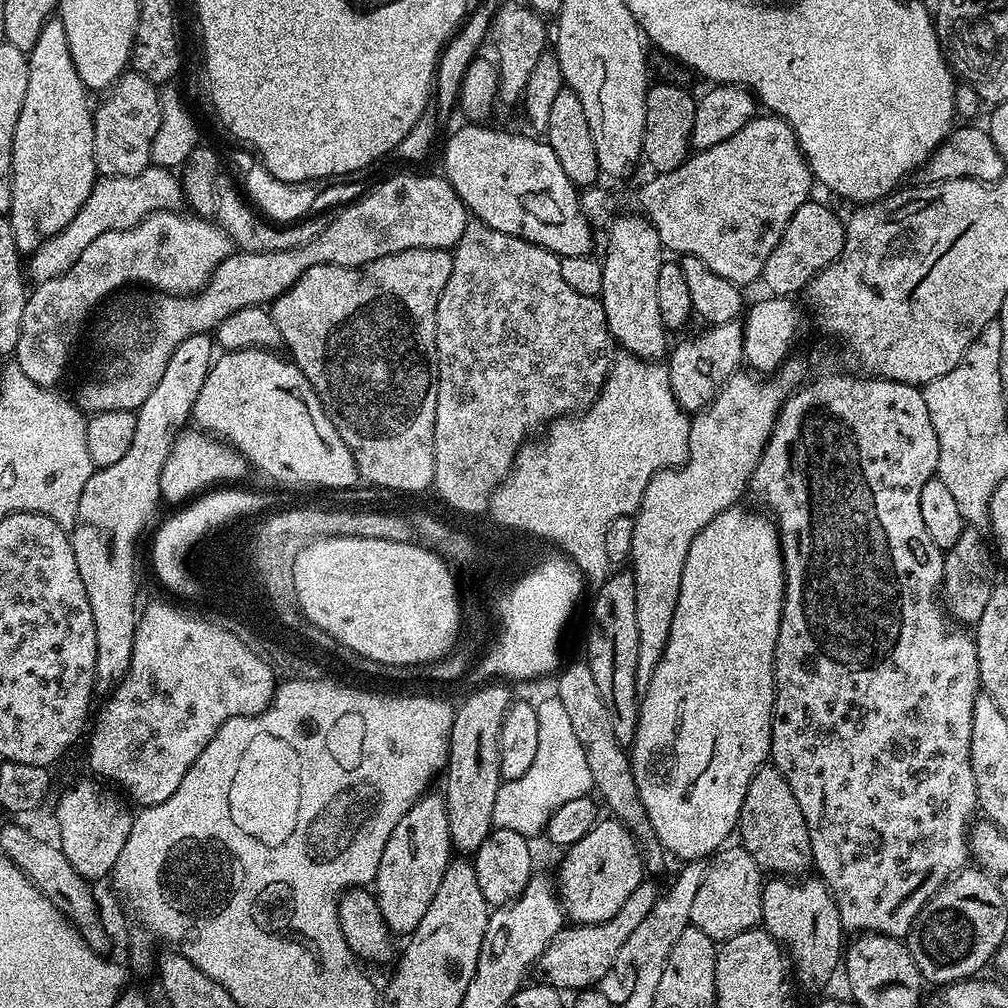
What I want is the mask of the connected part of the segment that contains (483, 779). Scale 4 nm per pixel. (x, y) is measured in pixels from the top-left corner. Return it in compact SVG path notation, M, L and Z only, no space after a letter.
M488 682L472 690L472 693L455 709L452 717L452 733L448 739L448 762L446 775L443 777L442 795L446 806L446 822L450 826L450 838L453 849L460 854L475 854L494 829L492 815L494 814L494 798L498 794L502 777L500 774L500 731L504 721L504 713L509 704L513 703L511 696L500 682Z

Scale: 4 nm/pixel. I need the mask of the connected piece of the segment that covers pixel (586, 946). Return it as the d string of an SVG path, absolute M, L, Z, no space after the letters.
M651 879L641 880L634 894L626 898L622 910L618 910L618 914L606 923L572 924L561 928L560 933L550 942L550 946L546 946L542 957L543 983L561 990L567 990L567 988L583 990L599 985L601 983L599 980L607 972L609 975L613 971L618 950L622 950L622 942L626 942L626 938L630 938L630 934L634 934L636 927L641 924L642 918L646 918L646 914L654 910L654 902L660 897L661 889L656 888L655 882Z

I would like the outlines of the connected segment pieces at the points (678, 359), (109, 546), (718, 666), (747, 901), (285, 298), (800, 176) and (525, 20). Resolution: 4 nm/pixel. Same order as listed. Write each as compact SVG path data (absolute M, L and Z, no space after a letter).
M739 319L714 324L705 327L703 330L705 332L701 336L696 336L693 340L684 340L677 348L675 345L666 356L670 390L674 390L674 398L678 402L678 406L689 414L704 411L708 407L708 403L720 393L721 386L731 376L736 375L744 359L744 325Z
M211 335L191 336L186 338L186 342L182 342L182 346L178 346L178 350L174 350L174 354L170 354L170 362L166 362L166 370L162 374L162 379L158 382L158 386L154 386L154 390L150 393L150 398L146 398L146 402L142 402L142 406L136 409L136 425L134 426L134 438L130 438L130 446L126 450L126 454L122 454L122 458L118 458L118 462L114 462L114 466L106 466L105 468L96 468L92 473L90 482L86 482L86 487L82 489L82 498L78 498L78 514L76 515L76 524L70 529L72 537L72 545L74 546L74 558L78 561L78 574L82 574L82 583L86 586L86 598L90 598L90 614L94 614L94 642L96 643L96 687L95 691L101 694L107 694L116 687L116 684L126 674L126 670L130 666L130 654L134 650L134 634L136 633L136 622L138 619L138 604L136 608L136 543L140 540L140 535L144 532L144 527L148 524L148 519L156 512L156 507L162 504L160 494L160 479L162 478L162 466L166 464L166 458L176 437L189 427L192 420L192 411L198 402L198 394L202 390L202 386L208 377L208 369L214 363L214 340Z
M744 506L727 508L699 532L694 542L690 542L690 554L686 554L686 562L682 570L678 606L674 606L674 622L670 622L670 638L666 642L666 650L662 650L662 658L658 666L654 666L650 686L646 686L646 690L638 700L636 733L630 745L634 782L638 786L642 806L646 806L650 826L654 826L654 834L660 839L660 845L665 853L672 855L673 852L680 862L711 857L727 841L724 839L731 832L733 835L737 831L742 798L746 798L746 786L750 786L750 778L754 778L754 774L769 759L772 751L772 707L776 697L774 665L778 626L784 605L784 561L780 551L780 536L776 531L775 523L767 515L764 516L759 516L756 512L747 512Z
M721 847L705 867L702 886L698 886L698 894L694 897L690 921L691 927L702 930L702 934L717 942L734 938L761 923L764 893L761 870L744 847L728 847Z
M415 248L378 258L374 262L358 268L334 266L310 266L290 290L286 290L277 300L272 301L270 311L274 326L278 326L283 347L288 347L287 355L293 364L297 364L302 374L318 394L330 422L338 430L342 442L352 451L356 470L361 481L373 484L376 488L389 488L392 492L424 492L433 487L434 478L434 422L436 421L436 403L438 402L438 378L436 377L436 311L438 298L446 286L446 278L452 273L452 252L443 248Z
M771 114L753 116L750 122L746 122L746 126L742 126L742 130L738 130L738 134L730 134L730 138L726 138L726 142L718 142L718 146L693 151L682 166L669 172L653 175L651 178L653 180L646 181L640 188L639 211L647 216L649 222L654 226L654 230L658 230L658 238L664 243L665 249L669 253L676 252L675 254L680 256L702 258L702 262L706 262L706 266L710 266L710 270L714 270L714 274L722 274L722 278L741 286L752 284L755 280L757 283L763 277L766 258L770 258L770 250L774 250L774 246L778 246L790 218L794 218L794 210L798 210L798 206L807 202L813 195L812 188L814 189L814 177L808 165L808 159L802 154L794 130L785 120Z
M501 3L493 14L490 37L499 51L499 59L495 64L500 75L500 90L498 100L501 105L512 104L523 97L526 82L530 82L530 74L538 58L550 44L550 28L544 25L545 17L541 13L529 8L527 3L506 4Z

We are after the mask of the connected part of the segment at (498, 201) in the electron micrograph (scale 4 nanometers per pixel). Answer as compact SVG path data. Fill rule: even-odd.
M464 122L464 125L444 144L444 169L442 169L442 175L445 180L450 182L450 186L454 186L458 198L462 198L462 202L467 206L469 213L471 213L479 223L490 226L494 230L502 230L502 234L520 236L523 240L528 240L532 244L549 248L556 256L589 255L589 253L593 251L592 231L594 231L594 228L586 218L586 214L580 205L580 192L576 185L570 182L570 178L566 178L566 170L562 170L562 166L558 162L554 150L550 150L550 146L543 139L535 140L534 137L523 136L520 132L499 132L496 128L483 128L484 126L485 125L480 122Z

